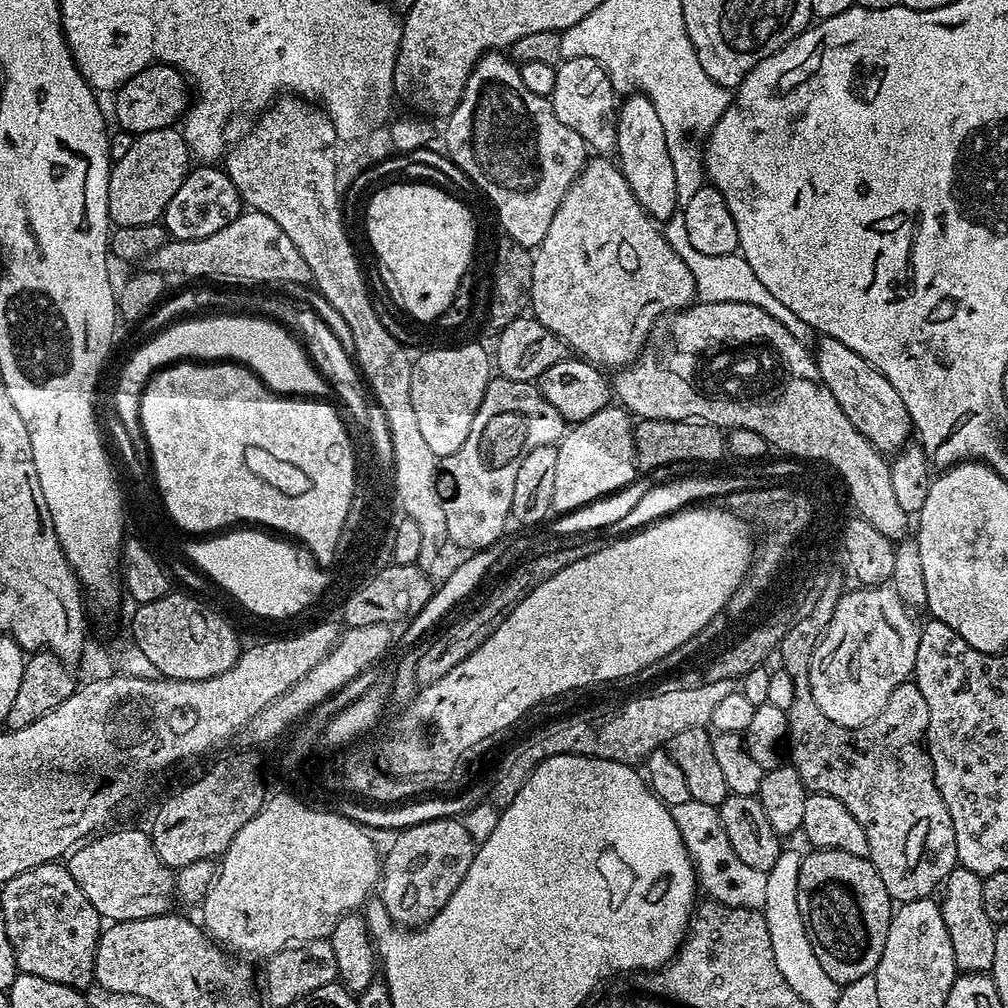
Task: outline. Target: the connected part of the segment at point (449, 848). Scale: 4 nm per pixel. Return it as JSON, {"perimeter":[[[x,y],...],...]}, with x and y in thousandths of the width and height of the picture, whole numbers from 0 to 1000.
{"perimeter":[[[452,812],[421,814],[392,827],[393,834],[379,849],[375,893],[389,916],[412,923],[428,918],[429,912],[444,898],[444,892],[454,883],[470,855],[474,836]]]}

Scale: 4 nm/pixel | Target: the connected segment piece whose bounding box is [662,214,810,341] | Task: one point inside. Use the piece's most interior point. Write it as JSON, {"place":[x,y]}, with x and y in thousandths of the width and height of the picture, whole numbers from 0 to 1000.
{"place":[711,276]}

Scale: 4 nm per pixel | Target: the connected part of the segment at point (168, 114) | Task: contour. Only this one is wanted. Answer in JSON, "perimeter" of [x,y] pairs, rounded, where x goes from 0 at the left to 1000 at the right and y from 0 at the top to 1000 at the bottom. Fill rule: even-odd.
{"perimeter":[[[148,63],[145,69],[133,73],[133,77],[114,88],[115,123],[132,133],[172,126],[188,106],[188,83],[187,91],[186,82],[188,80],[178,67],[170,67],[168,63]]]}

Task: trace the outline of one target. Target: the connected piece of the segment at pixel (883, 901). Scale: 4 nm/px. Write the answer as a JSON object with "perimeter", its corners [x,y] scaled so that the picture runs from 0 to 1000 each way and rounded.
{"perimeter":[[[830,841],[799,844],[794,850],[792,863],[792,903],[796,903],[798,922],[812,954],[815,954],[815,962],[819,962],[819,966],[823,966],[829,976],[836,978],[868,965],[879,938],[887,894],[879,879],[875,879],[875,871],[871,871],[871,863],[864,853]]]}

